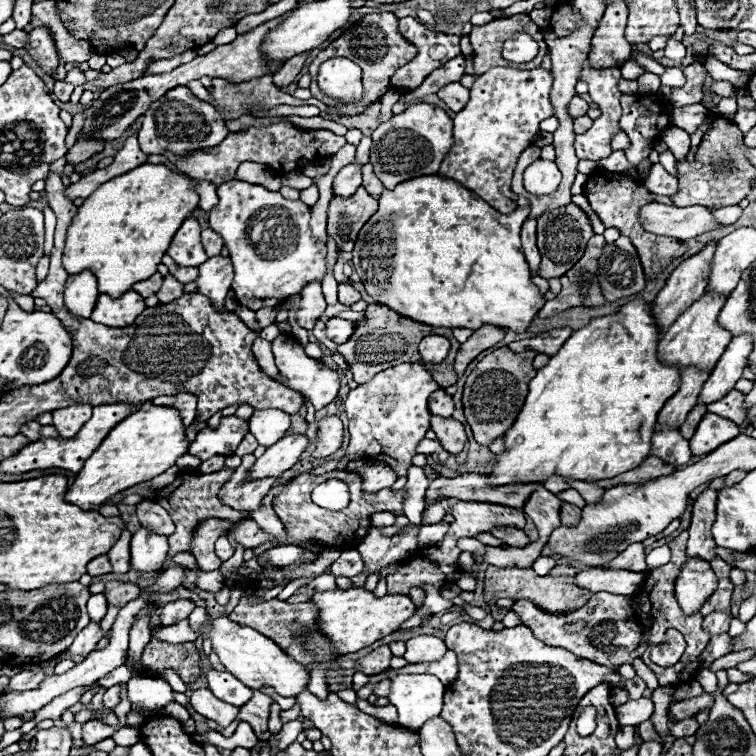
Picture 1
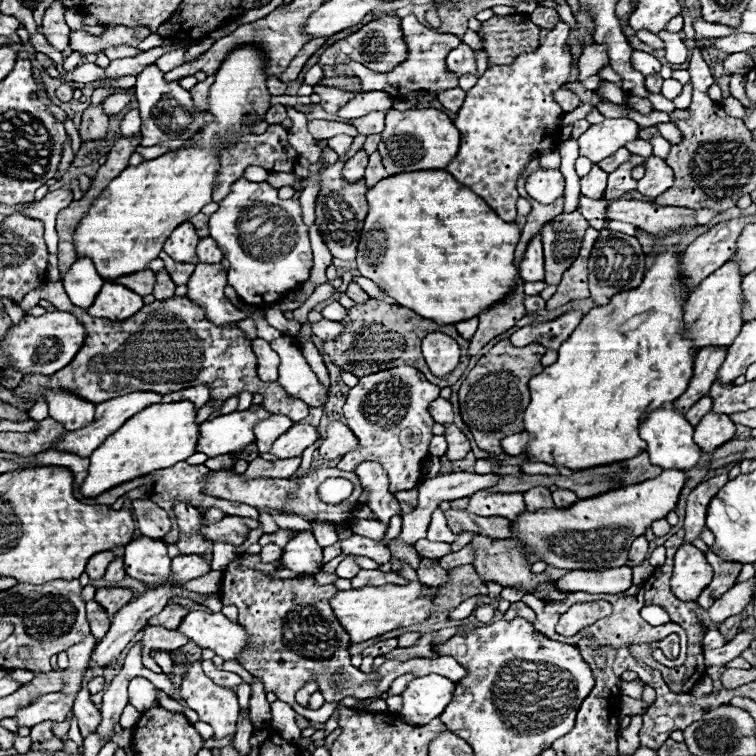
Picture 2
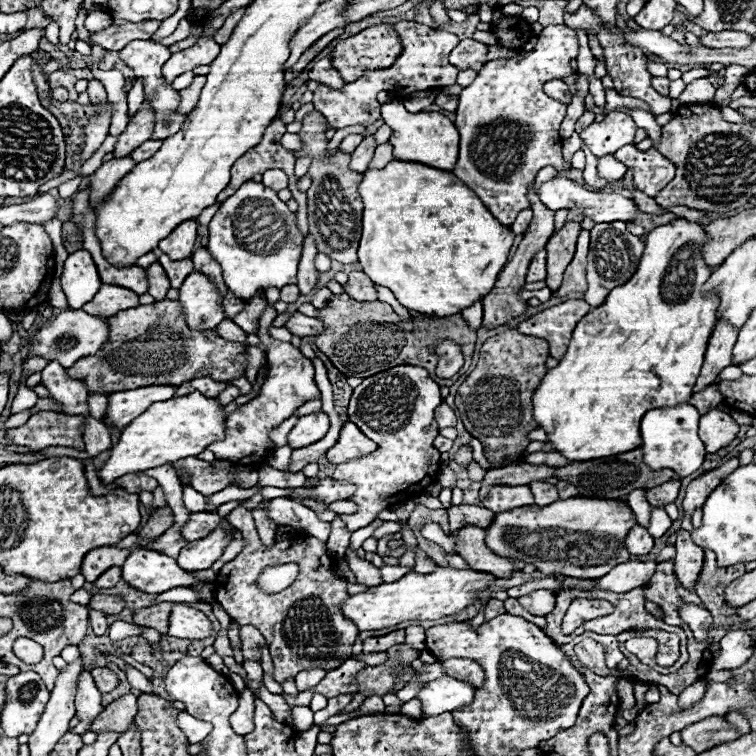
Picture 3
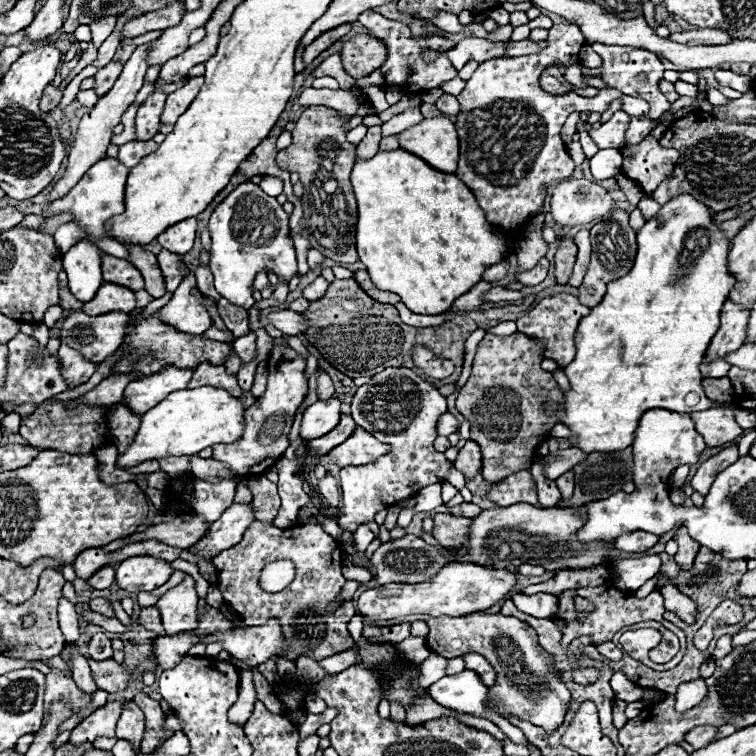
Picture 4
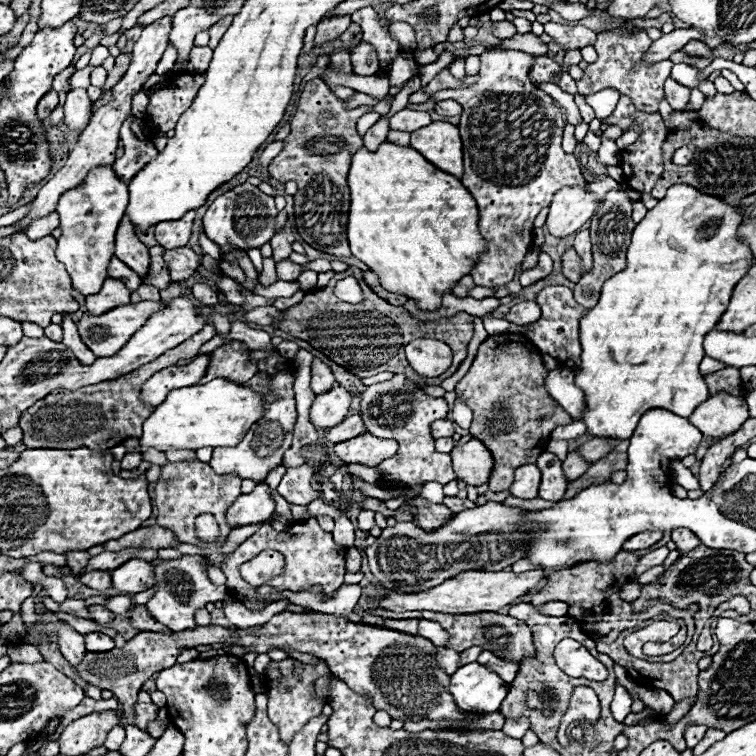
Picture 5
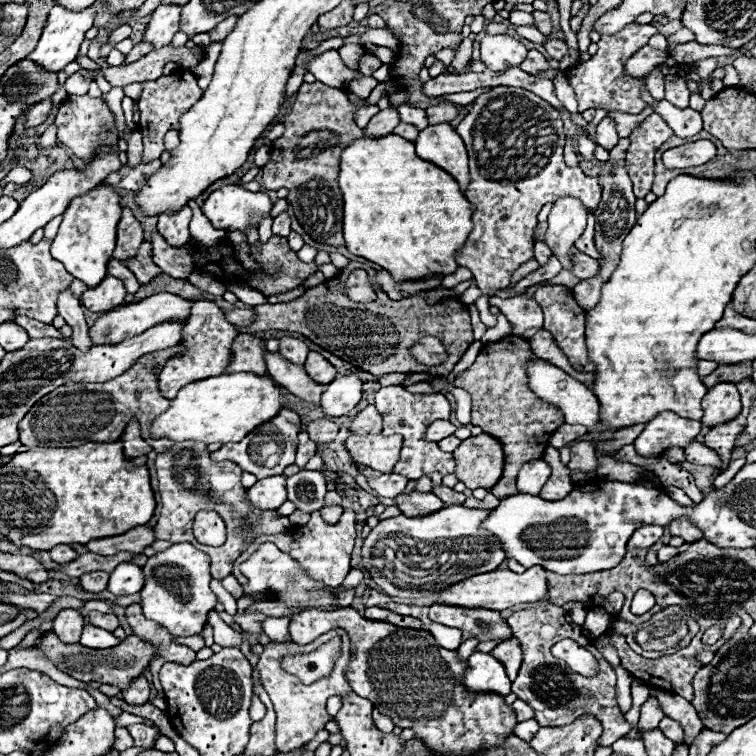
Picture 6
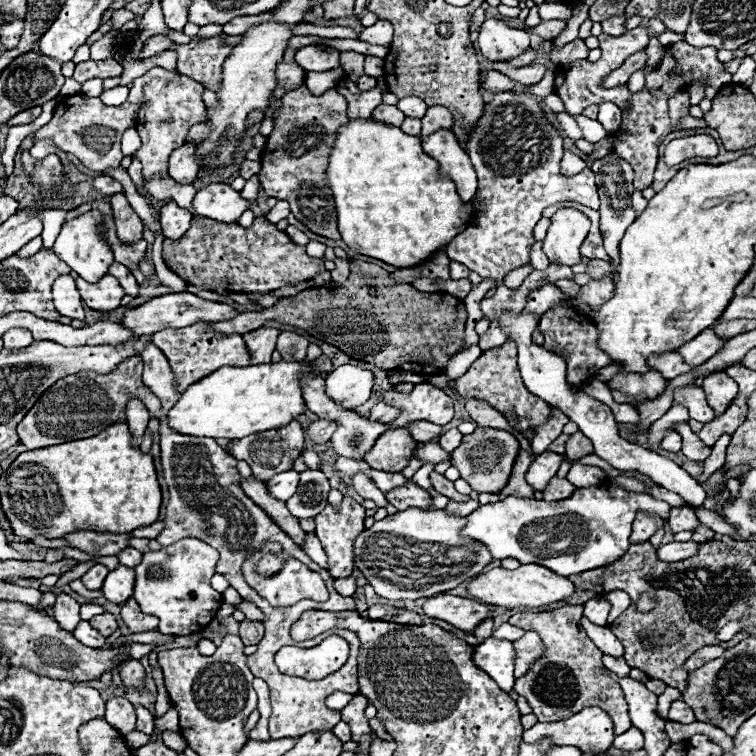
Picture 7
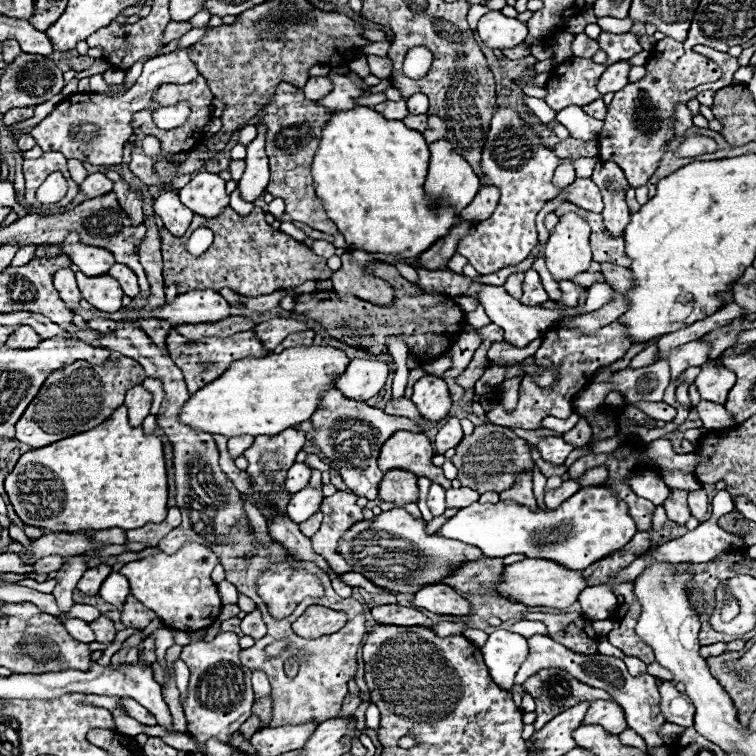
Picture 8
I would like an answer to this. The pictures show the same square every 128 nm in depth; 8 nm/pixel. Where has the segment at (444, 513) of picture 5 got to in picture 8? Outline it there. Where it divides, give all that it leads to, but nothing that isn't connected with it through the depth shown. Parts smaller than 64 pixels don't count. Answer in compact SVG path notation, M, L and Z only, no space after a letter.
M388 470L378 486L378 496L384 502L394 502L396 506L404 506L408 502L418 502L418 486L412 472L404 470Z

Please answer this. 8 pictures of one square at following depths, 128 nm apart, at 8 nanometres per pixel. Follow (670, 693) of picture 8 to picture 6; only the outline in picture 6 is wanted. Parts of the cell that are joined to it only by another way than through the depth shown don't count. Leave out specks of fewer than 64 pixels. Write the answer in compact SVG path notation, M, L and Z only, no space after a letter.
M666 692L658 694L658 700L660 700L660 706L662 706L664 714L682 724L682 728L686 732L686 744L692 744L694 736L698 732L702 732L702 728L704 728L704 724L698 718L694 706L688 700L684 700L684 698L676 696L676 694L666 694Z

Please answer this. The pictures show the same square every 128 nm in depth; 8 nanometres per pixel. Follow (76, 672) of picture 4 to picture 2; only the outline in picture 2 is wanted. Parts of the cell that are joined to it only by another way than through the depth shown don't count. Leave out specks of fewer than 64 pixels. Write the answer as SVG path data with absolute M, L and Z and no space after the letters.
M86 686L80 688L74 704L72 704L72 712L78 720L78 726L80 726L80 732L82 736L86 738L90 732L96 732L98 724L100 724L100 710L96 708L96 704L90 700L90 692Z

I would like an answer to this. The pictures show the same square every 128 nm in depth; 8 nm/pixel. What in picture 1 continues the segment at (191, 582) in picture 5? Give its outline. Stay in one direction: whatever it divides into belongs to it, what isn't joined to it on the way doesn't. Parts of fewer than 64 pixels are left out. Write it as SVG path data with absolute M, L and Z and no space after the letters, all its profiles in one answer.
M200 606L194 608L194 612L188 616L190 628L200 638L208 638L212 642L212 650L220 656L220 662L240 682L244 682L250 688L260 688L264 684L270 684L270 686L274 686L274 690L280 696L298 696L302 690L306 690L306 684L310 680L308 670L302 664L294 662L284 652L280 652L280 648L272 640L268 640L264 634L260 634L248 626L240 626L240 624L228 620L228 616L210 618L210 626L208 626L208 630L204 630L206 620L208 620L208 614Z

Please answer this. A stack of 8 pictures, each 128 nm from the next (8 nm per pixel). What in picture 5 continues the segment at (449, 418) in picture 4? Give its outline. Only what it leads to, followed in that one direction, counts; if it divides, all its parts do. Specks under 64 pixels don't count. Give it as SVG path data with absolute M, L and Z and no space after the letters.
M448 418L436 420L436 422L432 422L430 432L432 432L432 438L436 438L436 440L438 438L446 438L446 436L452 436L454 434L454 424Z

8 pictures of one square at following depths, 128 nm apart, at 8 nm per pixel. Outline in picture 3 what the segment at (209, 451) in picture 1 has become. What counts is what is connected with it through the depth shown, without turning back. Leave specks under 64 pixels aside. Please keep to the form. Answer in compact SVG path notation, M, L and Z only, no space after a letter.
M264 332L260 334L260 340L262 344L266 344L266 362L268 362L268 378L262 384L260 396L256 396L248 404L238 406L238 410L234 410L228 416L226 438L222 442L208 446L208 450L214 452L216 460L228 460L232 464L242 464L254 470L266 464L258 460L270 456L276 450L274 442L270 440L270 432L278 428L286 418L290 418L298 406L320 396L320 390L314 382L314 366L298 348L294 348L290 342L280 342L276 338L270 338Z

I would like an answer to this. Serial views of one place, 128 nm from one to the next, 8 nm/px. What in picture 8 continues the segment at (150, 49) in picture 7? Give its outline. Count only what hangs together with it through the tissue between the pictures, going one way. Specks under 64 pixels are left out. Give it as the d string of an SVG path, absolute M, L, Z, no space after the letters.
M170 22L170 24L166 26L166 30L164 30L164 44L180 38L180 36L186 34L190 28L192 28L190 22Z

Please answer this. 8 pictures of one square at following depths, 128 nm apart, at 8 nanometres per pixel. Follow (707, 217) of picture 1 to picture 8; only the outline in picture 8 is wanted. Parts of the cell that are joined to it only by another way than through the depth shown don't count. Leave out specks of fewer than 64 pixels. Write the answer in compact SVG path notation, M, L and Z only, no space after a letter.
M572 212L560 218L544 250L546 268L556 282L572 280L576 274L586 272L590 268L592 250L588 238L590 226L584 218Z

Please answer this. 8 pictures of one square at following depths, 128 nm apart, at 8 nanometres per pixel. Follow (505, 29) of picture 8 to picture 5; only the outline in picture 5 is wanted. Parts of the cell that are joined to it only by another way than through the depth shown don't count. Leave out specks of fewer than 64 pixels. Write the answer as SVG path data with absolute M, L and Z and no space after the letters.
M498 46L486 48L480 54L480 80L466 88L466 94L460 90L440 90L432 98L434 100L456 100L462 104L460 114L460 136L464 144L464 176L462 184L474 196L480 210L480 234L486 242L486 250L478 256L472 266L472 278L478 286L496 288L512 282L520 262L524 260L528 246L532 246L532 230L534 218L542 208L552 202L552 196L564 186L580 186L588 188L580 172L580 164L576 156L570 156L562 150L562 130L566 126L566 112L542 90L538 90L528 78L528 70L532 66L532 56L518 50L502 50Z

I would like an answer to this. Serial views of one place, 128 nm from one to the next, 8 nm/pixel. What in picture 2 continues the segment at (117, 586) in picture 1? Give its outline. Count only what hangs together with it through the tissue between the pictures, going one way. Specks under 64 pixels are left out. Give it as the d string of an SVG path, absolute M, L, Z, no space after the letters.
M98 588L96 590L96 598L94 598L100 606L104 606L104 610L114 616L124 604L128 604L132 600L132 592L128 588Z

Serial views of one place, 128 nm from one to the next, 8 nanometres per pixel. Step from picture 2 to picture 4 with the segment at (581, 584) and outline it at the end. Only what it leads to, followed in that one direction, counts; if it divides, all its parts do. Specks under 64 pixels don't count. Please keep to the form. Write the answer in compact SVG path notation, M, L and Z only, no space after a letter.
M658 554L644 556L644 558L628 558L628 560L616 560L616 570L614 570L614 586L618 590L632 592L640 588L646 580L654 578L660 572L662 560Z

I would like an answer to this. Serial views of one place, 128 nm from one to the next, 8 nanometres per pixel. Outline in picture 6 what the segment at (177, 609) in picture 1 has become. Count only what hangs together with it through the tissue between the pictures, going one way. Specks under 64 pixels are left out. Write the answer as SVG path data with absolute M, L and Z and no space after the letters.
M140 604L126 606L126 618L128 618L128 624L132 626L134 634L140 636L142 640L152 642L154 646L166 646L172 643L172 634L166 628L157 622L144 618Z

